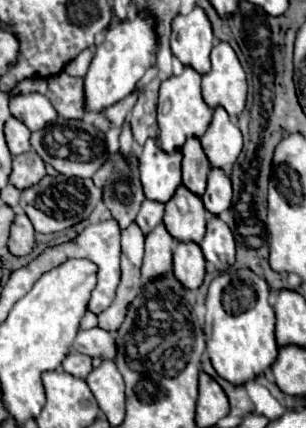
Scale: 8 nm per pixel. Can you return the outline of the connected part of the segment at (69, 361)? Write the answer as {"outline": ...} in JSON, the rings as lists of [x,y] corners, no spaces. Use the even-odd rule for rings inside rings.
{"outline":[[[71,351],[63,361],[63,371],[73,375],[73,377],[79,377],[79,379],[85,379],[91,369],[93,369],[91,367],[91,357],[81,355],[77,351]]]}

